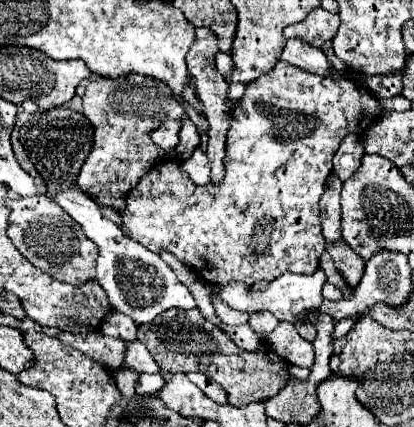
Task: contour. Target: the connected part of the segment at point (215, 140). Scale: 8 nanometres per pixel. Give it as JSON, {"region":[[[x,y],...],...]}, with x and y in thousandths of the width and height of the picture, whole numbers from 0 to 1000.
{"region":[[[481,63],[471,68],[471,96],[452,124],[452,152],[461,162],[461,190],[471,194],[476,222],[490,241],[490,260],[500,269],[505,283],[505,344],[500,344],[500,368],[505,368],[505,386],[510,386],[510,429],[529,433],[543,415],[543,326],[548,326],[548,302],[558,293],[558,246],[548,232],[548,194],[539,194],[539,176],[519,162],[519,124],[529,124],[524,110],[524,87],[514,73],[505,73],[500,63]]]}

